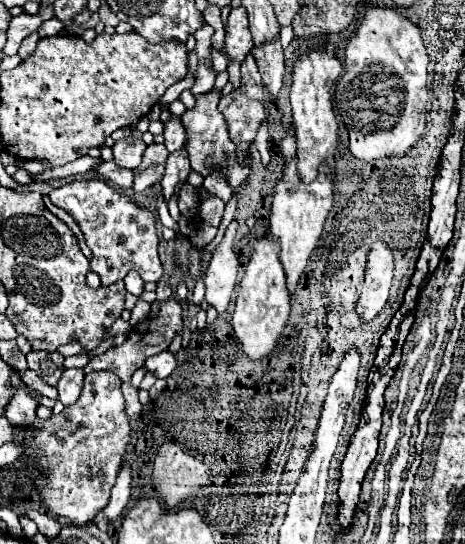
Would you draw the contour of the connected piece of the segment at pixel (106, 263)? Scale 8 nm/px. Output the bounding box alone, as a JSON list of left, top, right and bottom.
[49,180,163,286]

